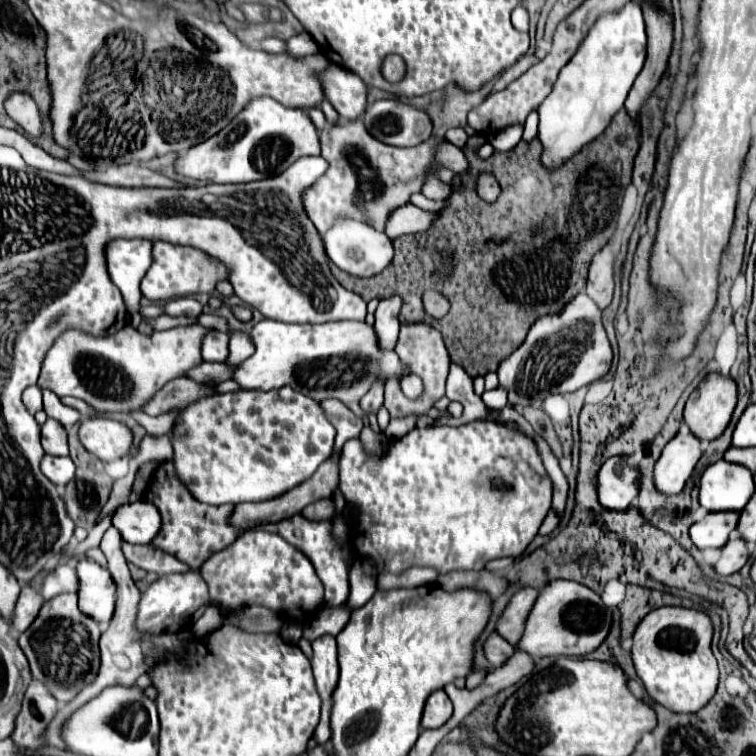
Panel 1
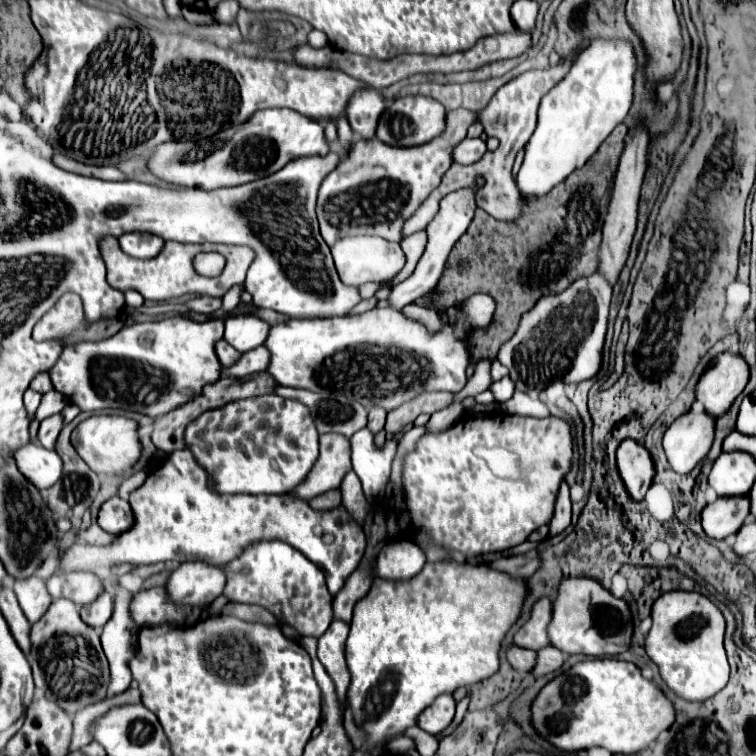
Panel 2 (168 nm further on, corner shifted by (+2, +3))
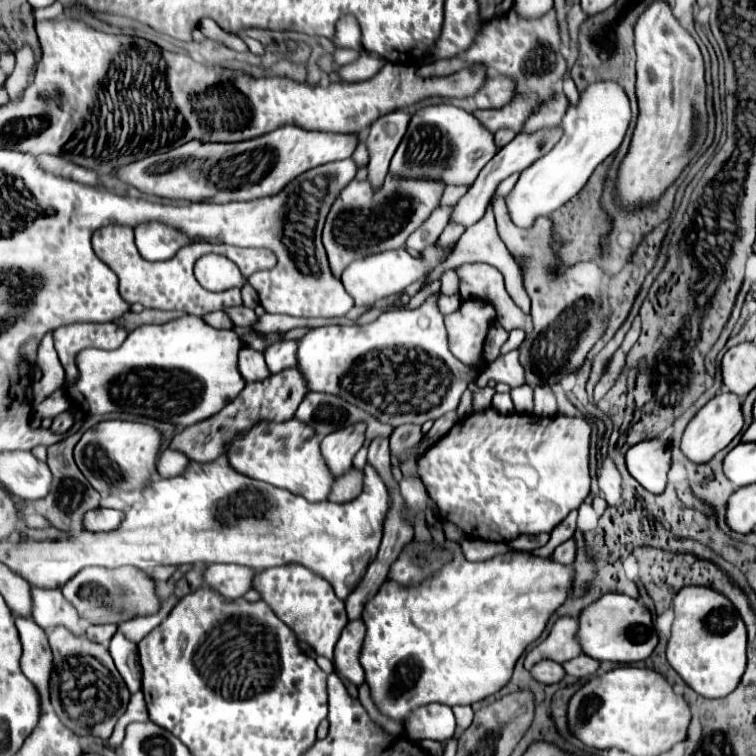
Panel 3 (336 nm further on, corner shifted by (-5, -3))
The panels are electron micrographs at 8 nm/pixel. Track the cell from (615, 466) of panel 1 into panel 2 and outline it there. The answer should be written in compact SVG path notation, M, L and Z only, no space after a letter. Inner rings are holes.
M624 440L616 452L620 480L632 500L642 500L652 484L654 464L648 450L634 440Z

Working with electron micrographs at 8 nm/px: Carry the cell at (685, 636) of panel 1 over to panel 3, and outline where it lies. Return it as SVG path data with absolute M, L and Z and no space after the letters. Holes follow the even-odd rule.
M685 586L675 602L675 620L667 644L667 660L677 674L701 696L723 698L731 694L747 666L747 628L731 600L707 586Z

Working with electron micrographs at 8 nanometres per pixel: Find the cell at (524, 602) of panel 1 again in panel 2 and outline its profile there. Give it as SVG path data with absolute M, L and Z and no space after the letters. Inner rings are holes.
M542 596L532 604L530 610L530 618L526 620L526 624L522 626L522 630L518 630L514 634L514 644L522 646L522 648L530 648L530 650L538 650L540 646L548 646L548 636L546 636L546 626L550 620L550 598Z

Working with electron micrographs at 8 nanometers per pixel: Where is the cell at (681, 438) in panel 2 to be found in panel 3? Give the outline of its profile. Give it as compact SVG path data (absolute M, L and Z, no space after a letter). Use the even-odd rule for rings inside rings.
M721 388L713 400L709 400L697 416L689 422L685 428L683 440L681 440L681 450L683 454L695 462L695 464L705 464L709 462L719 450L723 450L743 428L743 412L741 412L741 400L737 394L731 394L727 388Z

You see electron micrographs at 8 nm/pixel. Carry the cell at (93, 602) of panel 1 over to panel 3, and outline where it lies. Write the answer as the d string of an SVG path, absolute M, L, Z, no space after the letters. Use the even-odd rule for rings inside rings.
M103 624L103 626L87 626L85 630L85 636L91 640L91 642L97 642L97 644L109 644L109 640L113 638L117 626L113 624Z

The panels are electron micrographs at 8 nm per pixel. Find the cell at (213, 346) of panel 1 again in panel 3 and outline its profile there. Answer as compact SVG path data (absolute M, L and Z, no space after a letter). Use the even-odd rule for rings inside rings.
M249 346L239 352L239 372L247 382L261 382L263 378L271 376L263 352L257 352Z

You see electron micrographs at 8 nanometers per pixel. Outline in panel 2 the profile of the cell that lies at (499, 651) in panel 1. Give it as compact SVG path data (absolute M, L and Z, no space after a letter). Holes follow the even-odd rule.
M512 644L512 646L506 648L506 660L510 662L510 666L512 666L516 672L526 674L526 672L532 668L534 660L536 660L536 652Z

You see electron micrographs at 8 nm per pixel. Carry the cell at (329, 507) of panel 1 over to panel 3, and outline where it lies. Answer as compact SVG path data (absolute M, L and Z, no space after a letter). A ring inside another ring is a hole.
M351 468L347 474L335 480L335 486L329 494L331 502L349 502L361 494L363 488L363 472Z

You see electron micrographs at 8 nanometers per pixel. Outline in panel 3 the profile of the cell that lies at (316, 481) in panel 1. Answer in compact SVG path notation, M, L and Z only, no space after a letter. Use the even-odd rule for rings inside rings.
M357 422L353 426L335 430L327 434L321 442L321 454L329 464L329 470L335 478L343 476L353 466L353 456L365 442L365 422Z

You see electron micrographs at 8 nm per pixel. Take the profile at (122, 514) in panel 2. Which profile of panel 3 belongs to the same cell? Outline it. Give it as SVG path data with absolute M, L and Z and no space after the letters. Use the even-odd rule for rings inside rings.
M95 508L85 514L83 528L89 532L107 532L107 530L115 530L121 520L123 520L123 512L119 510Z

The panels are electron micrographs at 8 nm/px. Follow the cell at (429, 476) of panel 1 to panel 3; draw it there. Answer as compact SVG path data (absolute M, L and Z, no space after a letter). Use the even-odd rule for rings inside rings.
M487 406L479 412L469 414L467 418L461 418L449 434L445 434L441 440L437 440L417 462L419 476L427 488L427 494L437 502L439 516L445 520L455 522L459 528L463 528L467 534L473 532L475 538L489 540L489 542L509 542L515 540L521 534L541 534L541 532L551 532L571 510L577 510L583 500L591 492L591 476L589 476L589 444L591 444L591 424L585 418L571 418L571 416L535 416L535 414L499 414L493 406Z

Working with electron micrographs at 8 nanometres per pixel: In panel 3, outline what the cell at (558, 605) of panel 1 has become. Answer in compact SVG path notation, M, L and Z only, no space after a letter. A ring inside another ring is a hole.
M605 594L581 612L579 642L583 652L595 660L631 664L649 658L659 642L659 636L653 628L651 612L643 604L625 594Z

